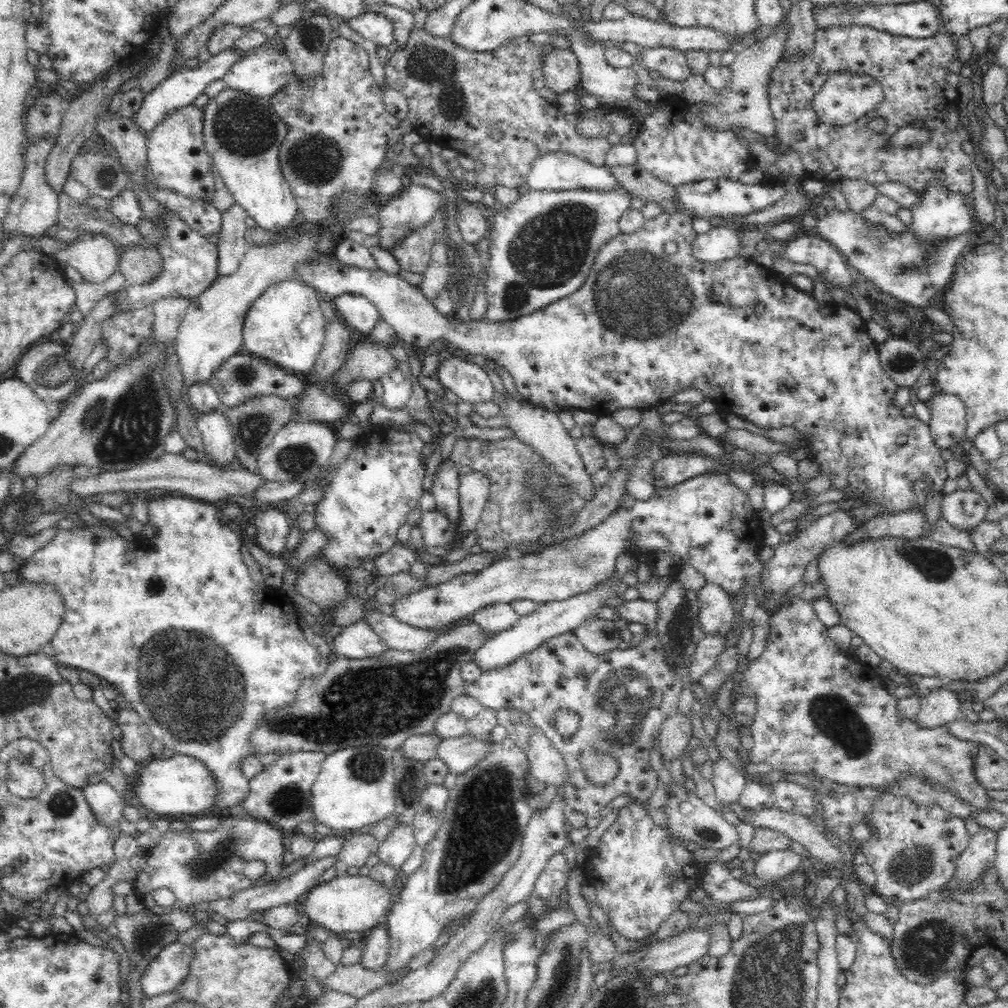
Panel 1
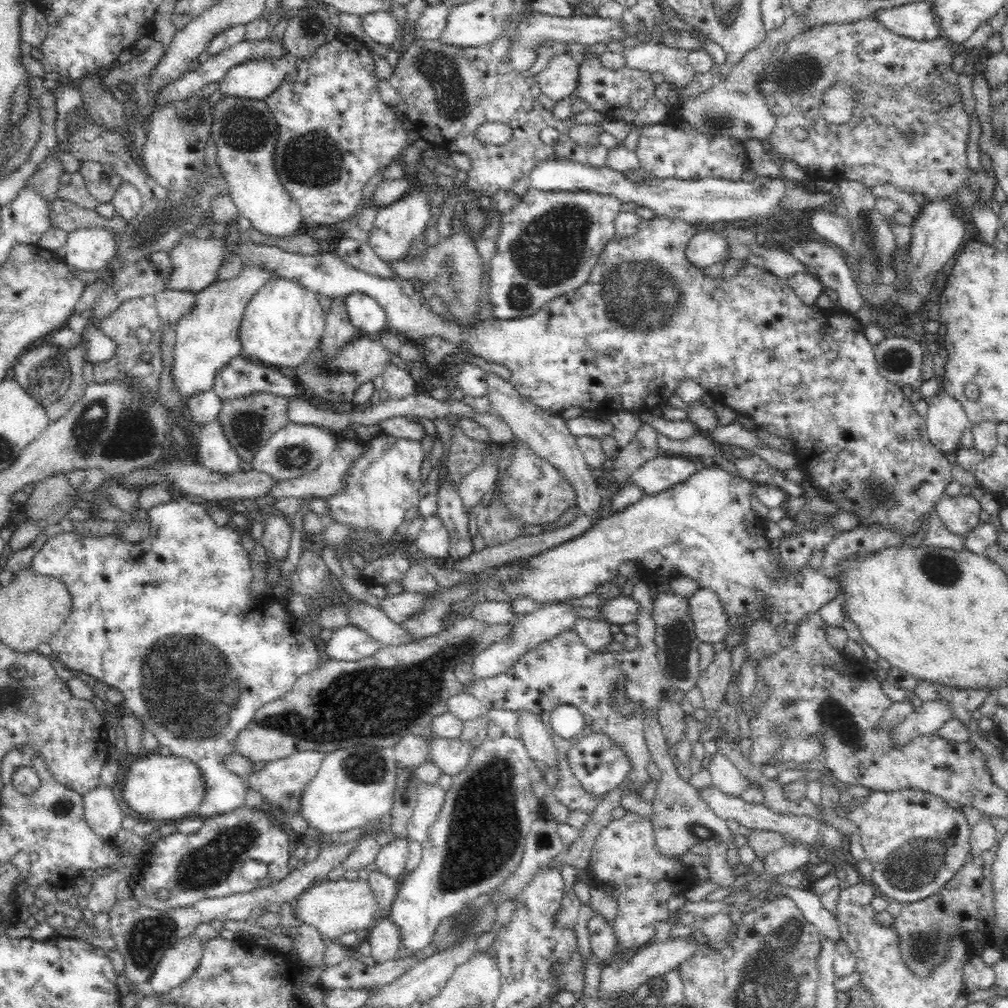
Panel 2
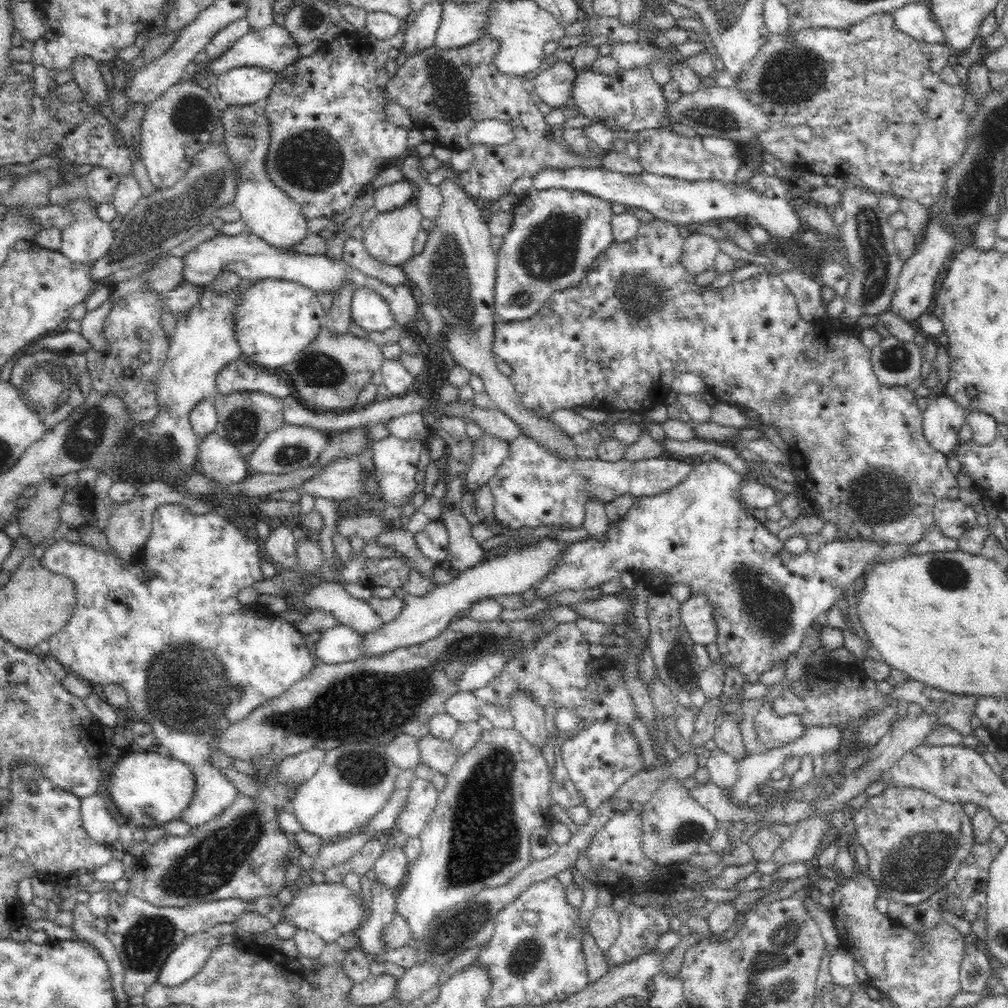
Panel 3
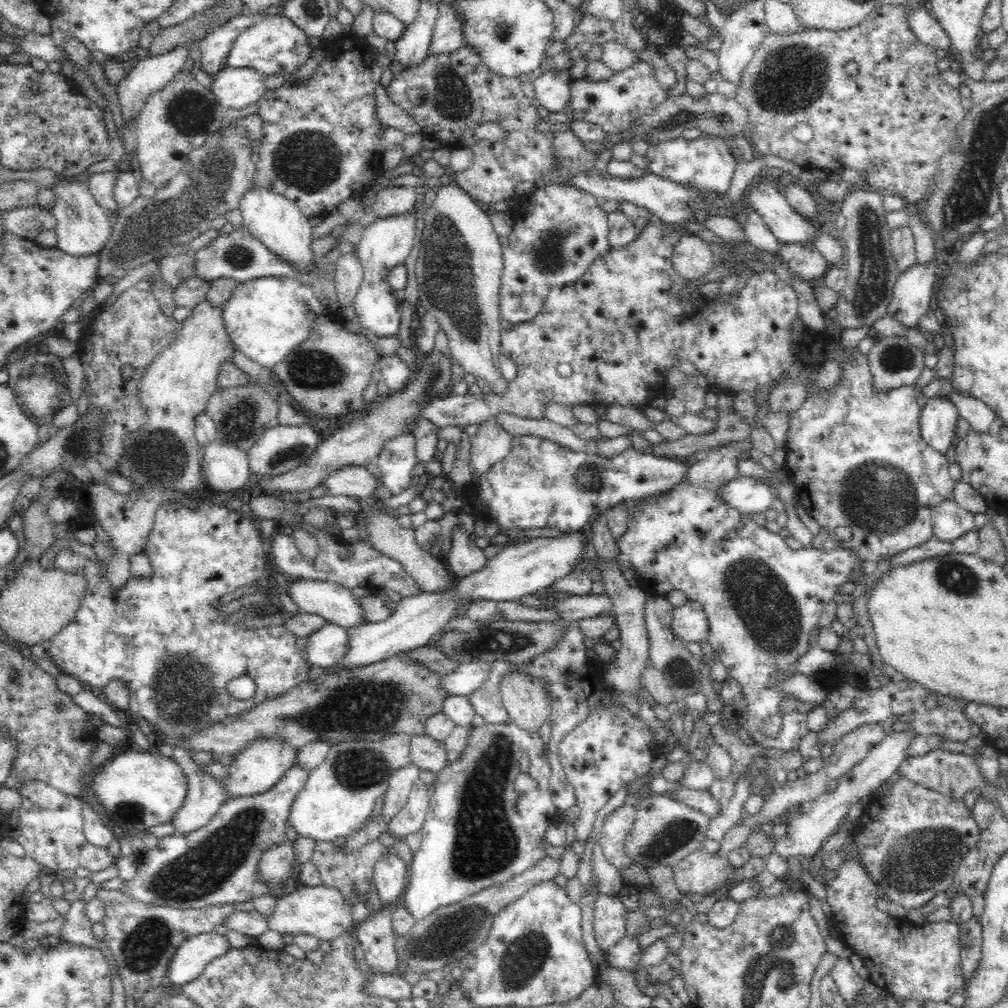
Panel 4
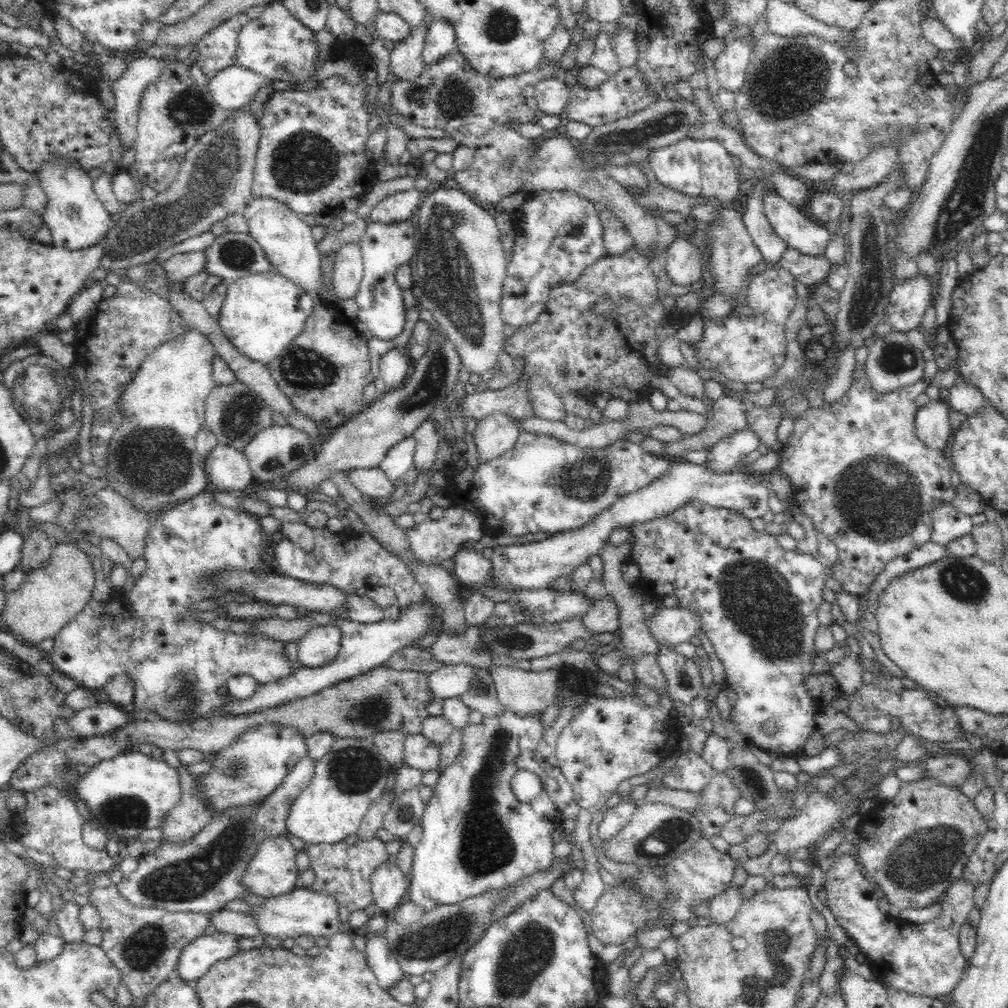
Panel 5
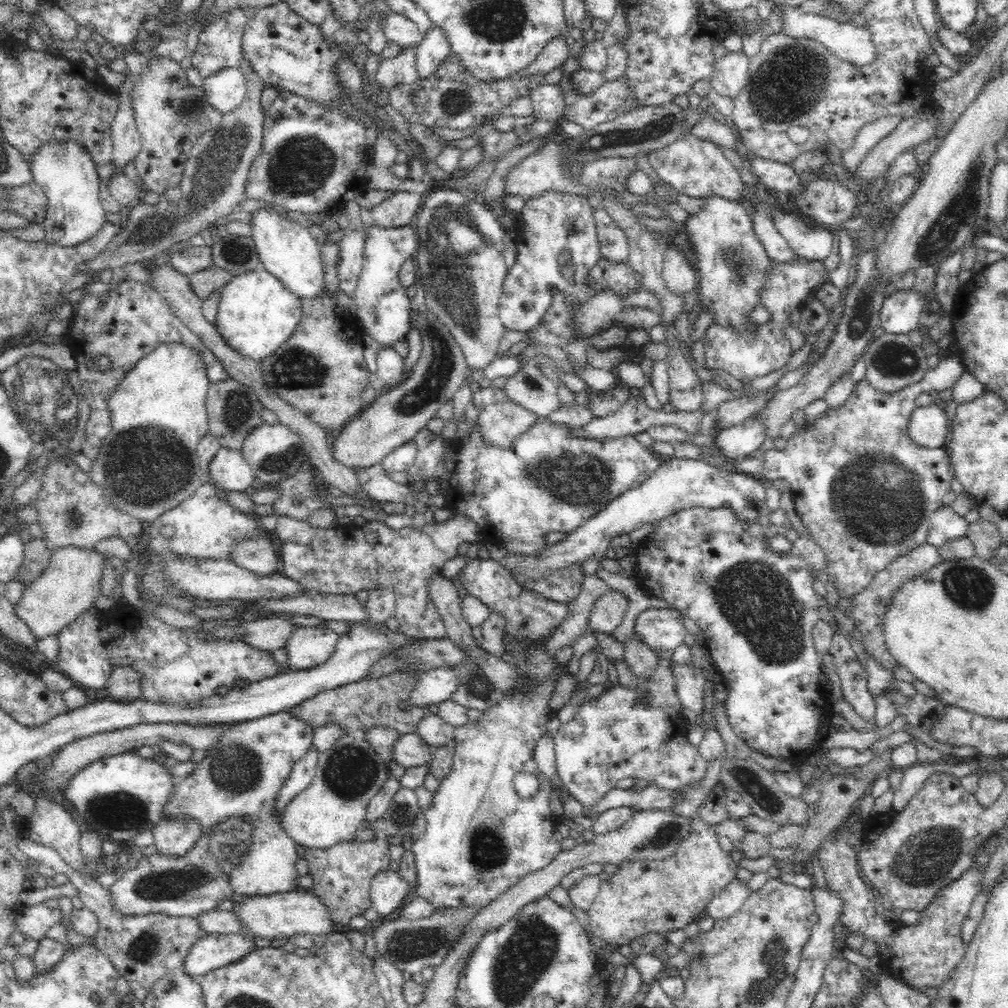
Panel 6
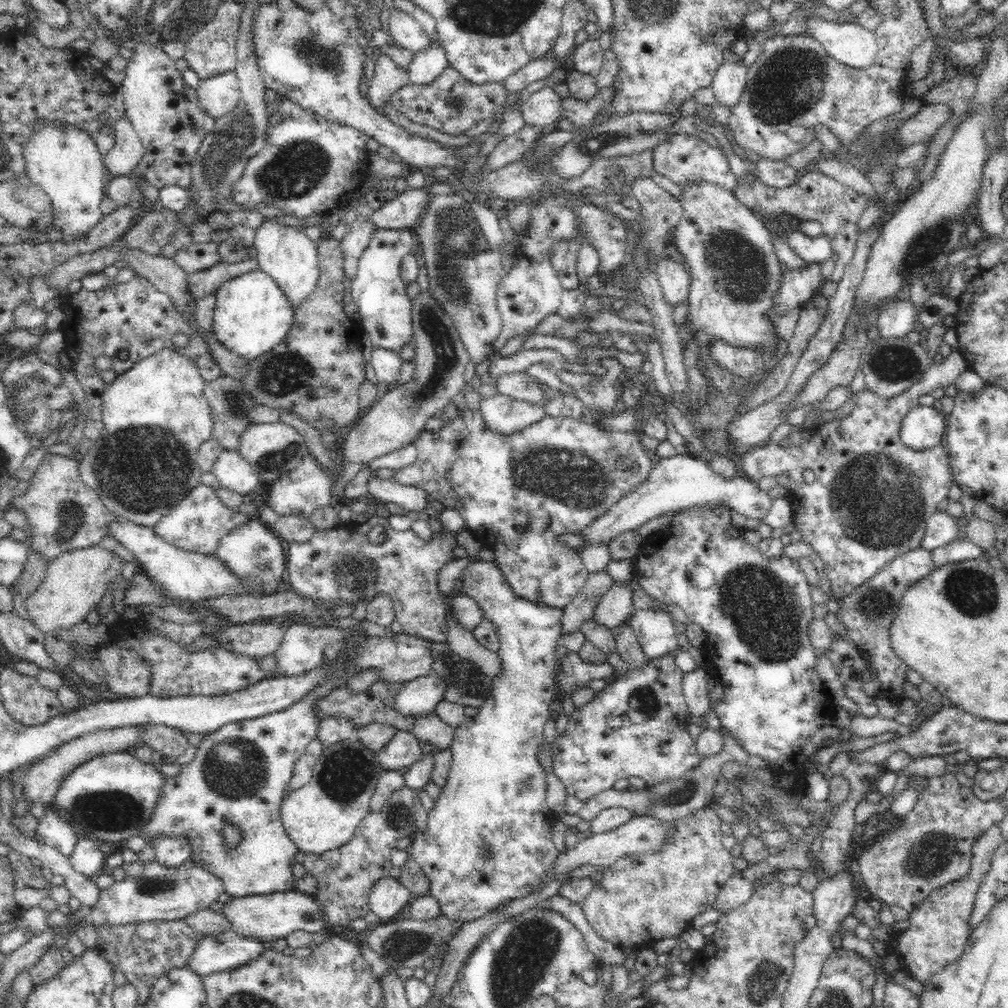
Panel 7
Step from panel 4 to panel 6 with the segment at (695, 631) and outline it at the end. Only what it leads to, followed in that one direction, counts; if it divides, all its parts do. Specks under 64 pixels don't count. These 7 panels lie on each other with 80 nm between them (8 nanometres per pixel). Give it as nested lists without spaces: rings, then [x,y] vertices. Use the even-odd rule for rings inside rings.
[[[672,607],[640,612],[633,628],[650,649],[664,651],[673,651],[684,644],[684,637],[689,633],[684,625],[684,615]]]

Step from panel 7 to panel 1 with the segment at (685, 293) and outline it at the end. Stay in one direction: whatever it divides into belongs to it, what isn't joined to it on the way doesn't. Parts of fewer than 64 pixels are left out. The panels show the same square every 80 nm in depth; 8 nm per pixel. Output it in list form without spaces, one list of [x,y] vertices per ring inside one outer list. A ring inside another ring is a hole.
[[[712,227],[694,240],[694,257],[706,263],[721,262],[742,257],[742,240],[736,228]]]

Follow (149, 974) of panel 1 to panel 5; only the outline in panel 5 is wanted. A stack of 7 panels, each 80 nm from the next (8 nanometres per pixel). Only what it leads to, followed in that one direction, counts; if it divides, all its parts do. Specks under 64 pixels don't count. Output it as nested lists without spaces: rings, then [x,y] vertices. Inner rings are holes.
[[[209,931],[188,942],[174,968],[174,976],[191,984],[200,979],[218,960],[228,958],[238,951],[236,935]]]

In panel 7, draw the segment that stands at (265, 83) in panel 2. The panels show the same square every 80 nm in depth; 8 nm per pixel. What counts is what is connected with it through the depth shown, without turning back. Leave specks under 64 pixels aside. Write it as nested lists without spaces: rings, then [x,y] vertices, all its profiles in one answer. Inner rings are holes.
[[[235,69],[201,79],[195,89],[200,108],[216,119],[234,110],[240,102],[239,80]]]

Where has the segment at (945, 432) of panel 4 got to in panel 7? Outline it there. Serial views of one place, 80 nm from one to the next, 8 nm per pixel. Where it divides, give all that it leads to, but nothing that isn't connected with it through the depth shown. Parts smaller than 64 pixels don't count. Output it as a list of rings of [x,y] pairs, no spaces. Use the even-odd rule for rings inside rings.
[[[915,406],[906,413],[901,424],[902,442],[914,450],[942,444],[945,432],[946,415],[933,406]]]

